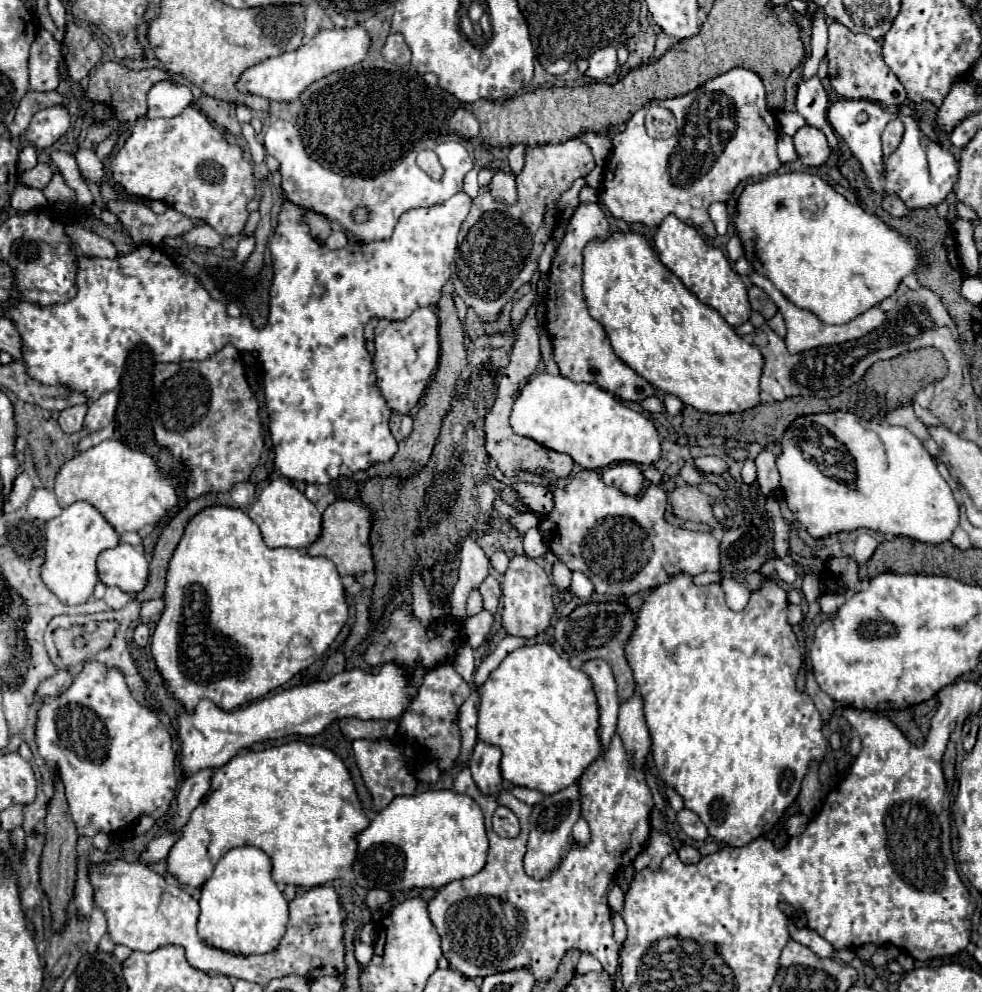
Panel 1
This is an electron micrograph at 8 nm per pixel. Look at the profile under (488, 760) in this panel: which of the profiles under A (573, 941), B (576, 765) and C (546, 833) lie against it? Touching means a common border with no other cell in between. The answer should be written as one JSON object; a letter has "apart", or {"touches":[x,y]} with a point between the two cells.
{"A":{"touches":[479,788]},"B":{"touches":[501,754]},"C":"apart"}

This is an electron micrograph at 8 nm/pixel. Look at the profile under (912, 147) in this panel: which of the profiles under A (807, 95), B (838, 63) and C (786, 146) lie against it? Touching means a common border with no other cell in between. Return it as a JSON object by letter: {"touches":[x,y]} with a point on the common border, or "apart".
{"A":{"touches":[831,124]},"B":{"touches":[860,99]},"C":"apart"}

